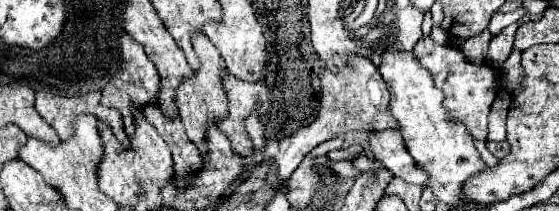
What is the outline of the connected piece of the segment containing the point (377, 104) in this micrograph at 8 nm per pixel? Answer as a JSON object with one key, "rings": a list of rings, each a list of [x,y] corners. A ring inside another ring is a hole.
{"rings":[[[355,58],[349,66],[341,66],[339,74],[331,74],[329,70],[323,70],[321,74],[321,110],[319,118],[299,128],[293,136],[283,138],[279,142],[279,154],[275,158],[269,158],[269,164],[277,168],[277,180],[287,180],[293,170],[299,166],[299,162],[321,142],[327,142],[339,134],[349,132],[379,132],[379,130],[399,130],[397,120],[393,120],[389,112],[389,90],[383,82],[379,70],[369,62],[367,58]]]}

